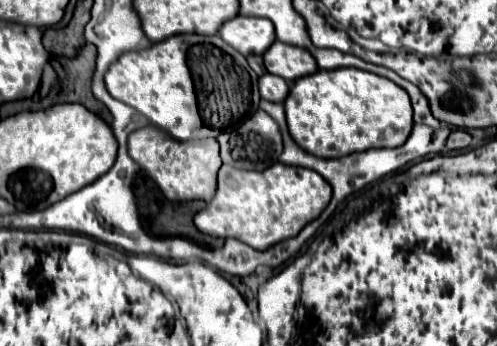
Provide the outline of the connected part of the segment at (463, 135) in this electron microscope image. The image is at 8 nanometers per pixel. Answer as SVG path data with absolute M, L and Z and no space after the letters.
M455 129L449 135L446 147L448 147L448 149L462 149L462 147L468 147L470 141L472 141L472 137L470 137L467 131Z

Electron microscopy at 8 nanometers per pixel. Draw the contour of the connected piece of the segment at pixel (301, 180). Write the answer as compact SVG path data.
M274 163L262 171L222 165L218 191L206 209L194 215L196 227L214 237L234 237L254 249L268 249L284 239L296 237L304 225L314 221L330 203L332 187L312 169Z

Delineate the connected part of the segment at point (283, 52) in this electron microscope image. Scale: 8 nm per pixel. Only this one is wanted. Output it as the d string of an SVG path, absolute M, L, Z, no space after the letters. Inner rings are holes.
M274 41L272 47L264 53L264 65L268 73L280 75L286 81L312 75L318 69L308 49L286 45L282 41Z

